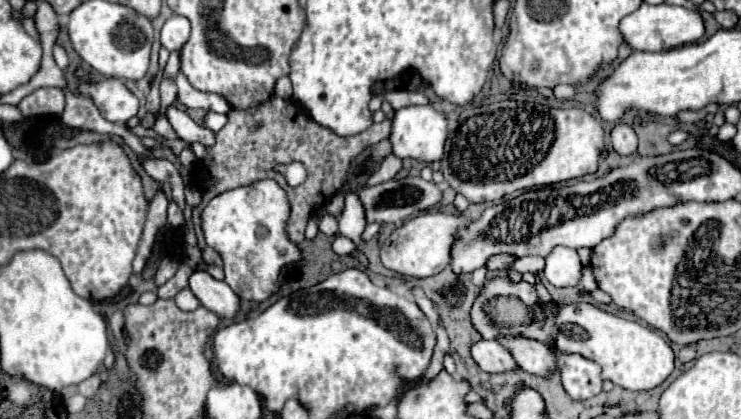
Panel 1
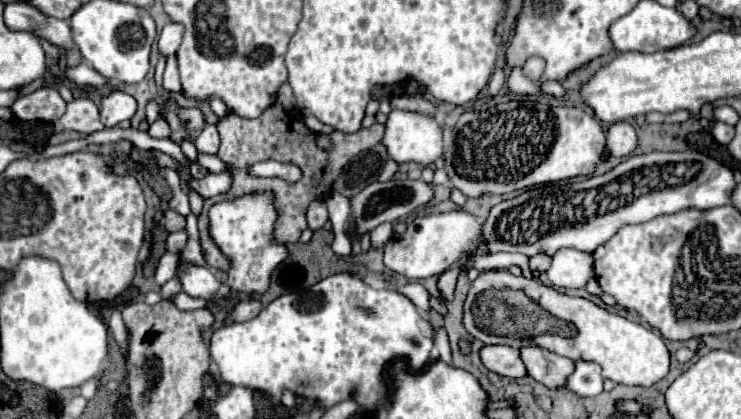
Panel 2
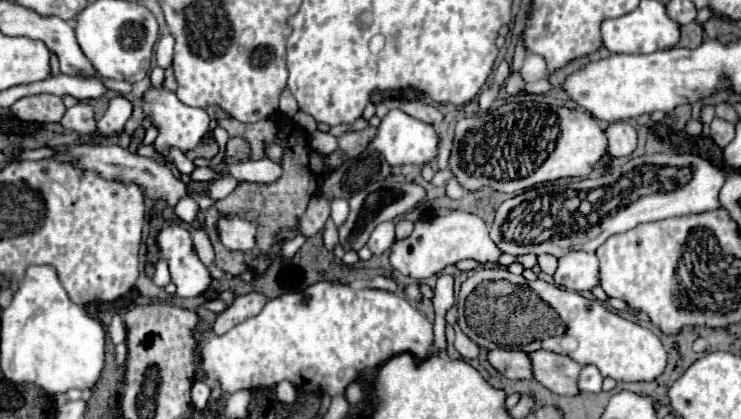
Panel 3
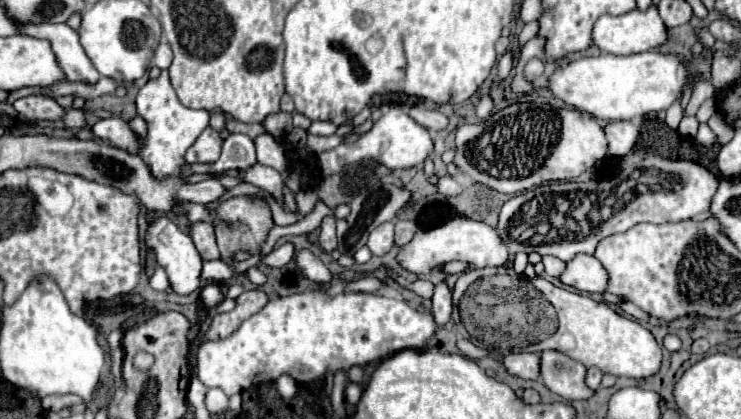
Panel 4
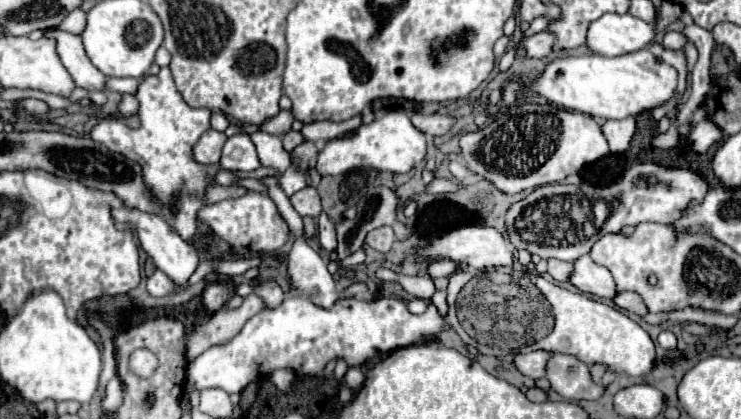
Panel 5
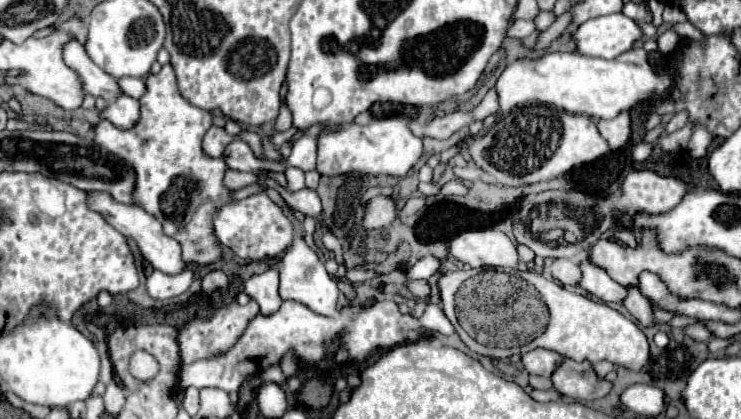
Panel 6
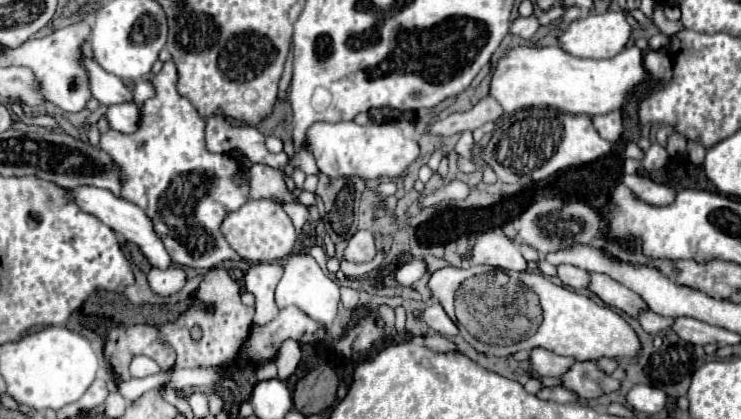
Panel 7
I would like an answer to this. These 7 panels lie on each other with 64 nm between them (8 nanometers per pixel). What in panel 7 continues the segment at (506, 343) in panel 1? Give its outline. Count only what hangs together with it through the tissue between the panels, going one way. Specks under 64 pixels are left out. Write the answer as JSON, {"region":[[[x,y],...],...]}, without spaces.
{"region":[[[574,362],[560,376],[560,386],[570,390],[578,400],[596,400],[620,388],[620,382],[596,368],[596,362]]]}

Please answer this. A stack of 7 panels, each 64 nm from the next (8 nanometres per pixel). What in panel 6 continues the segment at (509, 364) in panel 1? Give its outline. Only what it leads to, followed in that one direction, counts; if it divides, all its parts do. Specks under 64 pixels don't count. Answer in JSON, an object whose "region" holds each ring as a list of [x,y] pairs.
{"region":[[[536,348],[532,352],[522,354],[522,366],[528,374],[538,374],[538,376],[550,376],[554,372],[554,368],[564,360],[564,356],[544,350],[544,348]]]}

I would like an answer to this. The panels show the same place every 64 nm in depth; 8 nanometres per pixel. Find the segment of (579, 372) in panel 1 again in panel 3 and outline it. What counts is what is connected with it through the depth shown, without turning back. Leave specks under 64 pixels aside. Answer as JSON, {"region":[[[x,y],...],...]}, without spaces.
{"region":[[[582,366],[578,376],[578,390],[580,392],[600,392],[602,390],[602,376],[596,366]]]}

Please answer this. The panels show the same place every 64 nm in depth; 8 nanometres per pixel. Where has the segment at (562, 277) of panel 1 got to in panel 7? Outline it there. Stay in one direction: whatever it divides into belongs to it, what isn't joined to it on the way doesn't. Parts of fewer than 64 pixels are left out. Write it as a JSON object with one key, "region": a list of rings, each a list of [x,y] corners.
{"region":[[[590,274],[590,284],[588,288],[608,306],[614,306],[614,308],[620,308],[624,310],[626,314],[630,316],[638,316],[640,310],[648,308],[644,304],[644,300],[632,292],[630,288],[622,286],[620,282],[614,282],[612,278],[606,278],[606,274]]]}

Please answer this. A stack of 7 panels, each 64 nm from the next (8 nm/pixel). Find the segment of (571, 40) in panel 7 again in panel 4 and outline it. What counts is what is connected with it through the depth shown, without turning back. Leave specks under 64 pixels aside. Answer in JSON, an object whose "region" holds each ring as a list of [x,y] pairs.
{"region":[[[650,4],[646,12],[642,10],[632,10],[622,16],[602,16],[596,26],[594,26],[594,44],[606,52],[606,54],[638,54],[638,52],[648,52],[664,42],[668,42],[668,26],[658,14],[658,6]]]}

